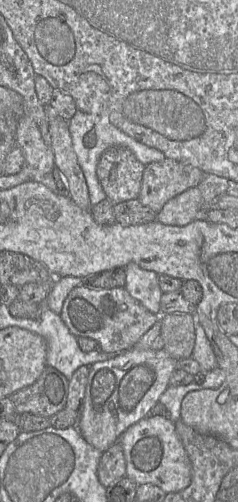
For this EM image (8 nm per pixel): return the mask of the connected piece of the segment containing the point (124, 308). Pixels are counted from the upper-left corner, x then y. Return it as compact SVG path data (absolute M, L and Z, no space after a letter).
M84 284L69 292L59 315L74 336L96 340L104 353L120 353L134 347L159 319L157 314L134 299L125 287L92 289Z

